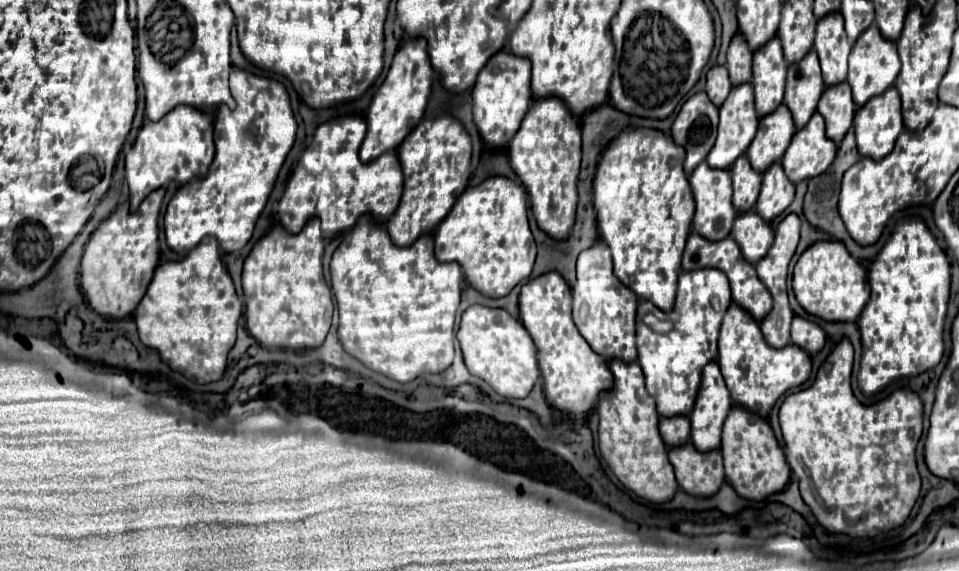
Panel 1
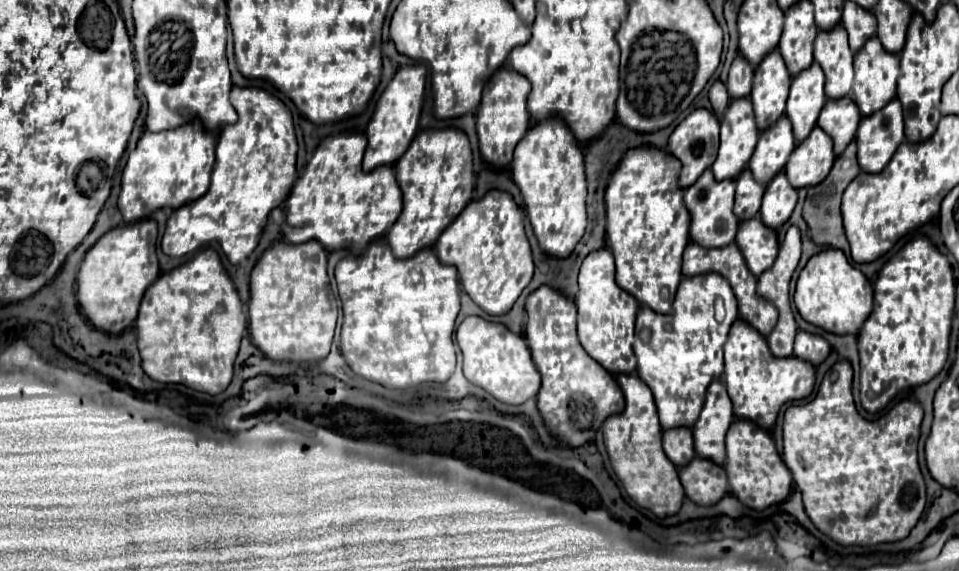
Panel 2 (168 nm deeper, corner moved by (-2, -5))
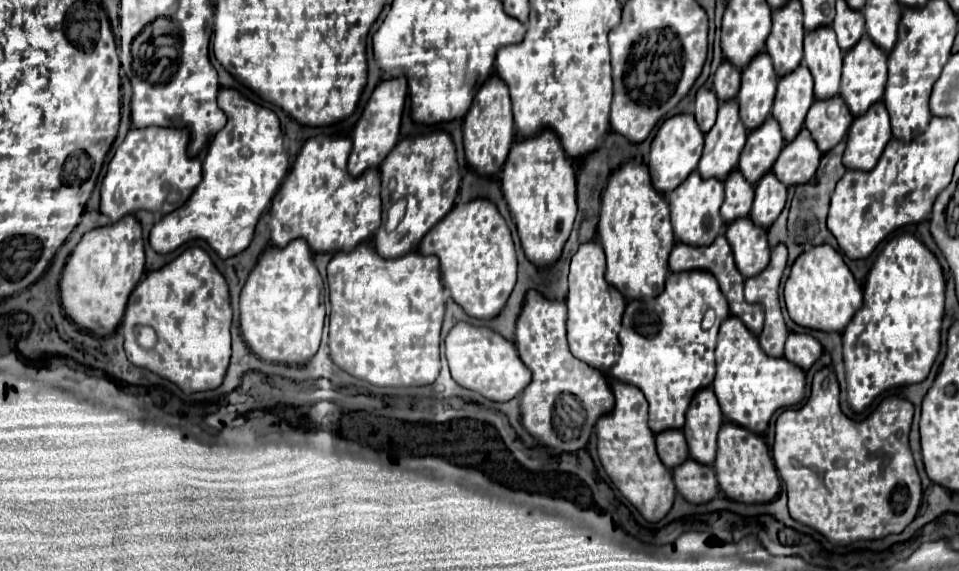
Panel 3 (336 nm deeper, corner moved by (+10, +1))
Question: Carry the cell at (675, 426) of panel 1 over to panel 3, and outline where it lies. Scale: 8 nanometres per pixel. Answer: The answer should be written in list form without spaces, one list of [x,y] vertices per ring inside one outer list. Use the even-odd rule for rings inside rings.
[[[666,429],[666,431],[658,433],[656,435],[656,449],[658,449],[658,457],[662,459],[662,463],[668,469],[674,469],[688,459],[686,439],[680,429]]]

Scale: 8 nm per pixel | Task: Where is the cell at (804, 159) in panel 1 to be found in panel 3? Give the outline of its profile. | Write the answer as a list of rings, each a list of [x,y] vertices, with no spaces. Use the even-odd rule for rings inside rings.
[[[802,129],[794,141],[790,141],[778,155],[772,171],[786,185],[808,183],[818,169],[822,153],[818,151],[810,131]]]

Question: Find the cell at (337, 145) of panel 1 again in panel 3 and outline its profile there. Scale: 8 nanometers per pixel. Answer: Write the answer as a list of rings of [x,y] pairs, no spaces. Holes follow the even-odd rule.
[[[316,135],[304,143],[300,149],[292,171],[284,179],[282,187],[272,199],[272,219],[270,233],[276,247],[286,247],[292,239],[304,237],[308,245],[318,251],[352,251],[368,235],[372,235],[382,223],[381,180],[378,169],[368,169],[360,177],[352,177],[346,169],[346,161],[352,150],[352,141],[348,137],[326,137]]]

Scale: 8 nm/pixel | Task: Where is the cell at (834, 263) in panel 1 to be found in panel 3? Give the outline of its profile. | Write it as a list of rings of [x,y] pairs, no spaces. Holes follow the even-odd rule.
[[[818,245],[810,247],[794,261],[790,277],[784,285],[784,301],[794,323],[808,329],[842,333],[858,307],[862,307],[862,287],[856,283],[836,249],[830,245]]]

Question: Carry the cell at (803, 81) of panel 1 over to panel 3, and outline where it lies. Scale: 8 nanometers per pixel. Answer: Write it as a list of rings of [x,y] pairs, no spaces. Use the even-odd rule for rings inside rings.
[[[804,63],[778,81],[772,115],[780,123],[786,141],[792,141],[804,125],[804,117],[814,101],[812,87],[812,75]]]

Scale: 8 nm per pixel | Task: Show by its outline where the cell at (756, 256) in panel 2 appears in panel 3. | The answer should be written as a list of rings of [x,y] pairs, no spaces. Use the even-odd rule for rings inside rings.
[[[750,217],[734,219],[734,223],[728,223],[726,227],[726,239],[732,247],[736,267],[744,277],[754,277],[766,269],[770,247],[764,227],[754,225]]]

